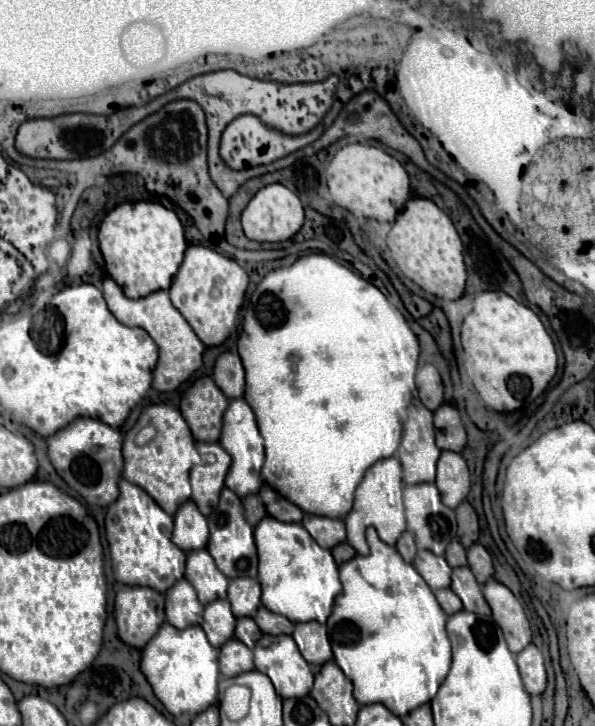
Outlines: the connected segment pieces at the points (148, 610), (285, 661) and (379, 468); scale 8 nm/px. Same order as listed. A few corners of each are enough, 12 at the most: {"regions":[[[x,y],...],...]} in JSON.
{"regions":[[[122,586],[118,636],[144,648],[164,622],[164,596]],[[262,634],[256,670],[282,698],[306,696],[312,670],[292,636]],[[386,458],[366,470],[346,516],[346,542],[368,554],[374,526],[394,546],[406,530],[402,468]]]}

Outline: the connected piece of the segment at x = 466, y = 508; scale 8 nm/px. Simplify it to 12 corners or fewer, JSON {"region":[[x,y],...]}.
{"region":[[468,502],[456,508],[464,548],[478,540],[478,516]]}

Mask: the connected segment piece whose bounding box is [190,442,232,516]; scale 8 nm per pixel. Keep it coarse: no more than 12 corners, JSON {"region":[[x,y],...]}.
{"region":[[218,442],[196,444],[214,464],[192,466],[192,500],[208,516],[230,468],[230,454]]}

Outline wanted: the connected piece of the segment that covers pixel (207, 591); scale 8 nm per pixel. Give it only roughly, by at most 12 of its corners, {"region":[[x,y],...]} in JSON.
{"region":[[206,548],[188,552],[184,578],[198,600],[226,598],[228,578]]}

